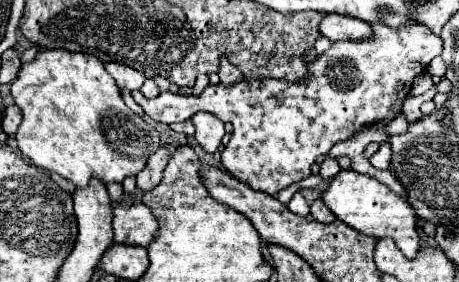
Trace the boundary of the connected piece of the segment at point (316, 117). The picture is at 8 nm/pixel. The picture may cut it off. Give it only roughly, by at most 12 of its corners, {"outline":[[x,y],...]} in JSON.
{"outline":[[422,23],[336,41],[308,77],[131,92],[172,125],[234,123],[224,169],[278,191],[442,53]]}

